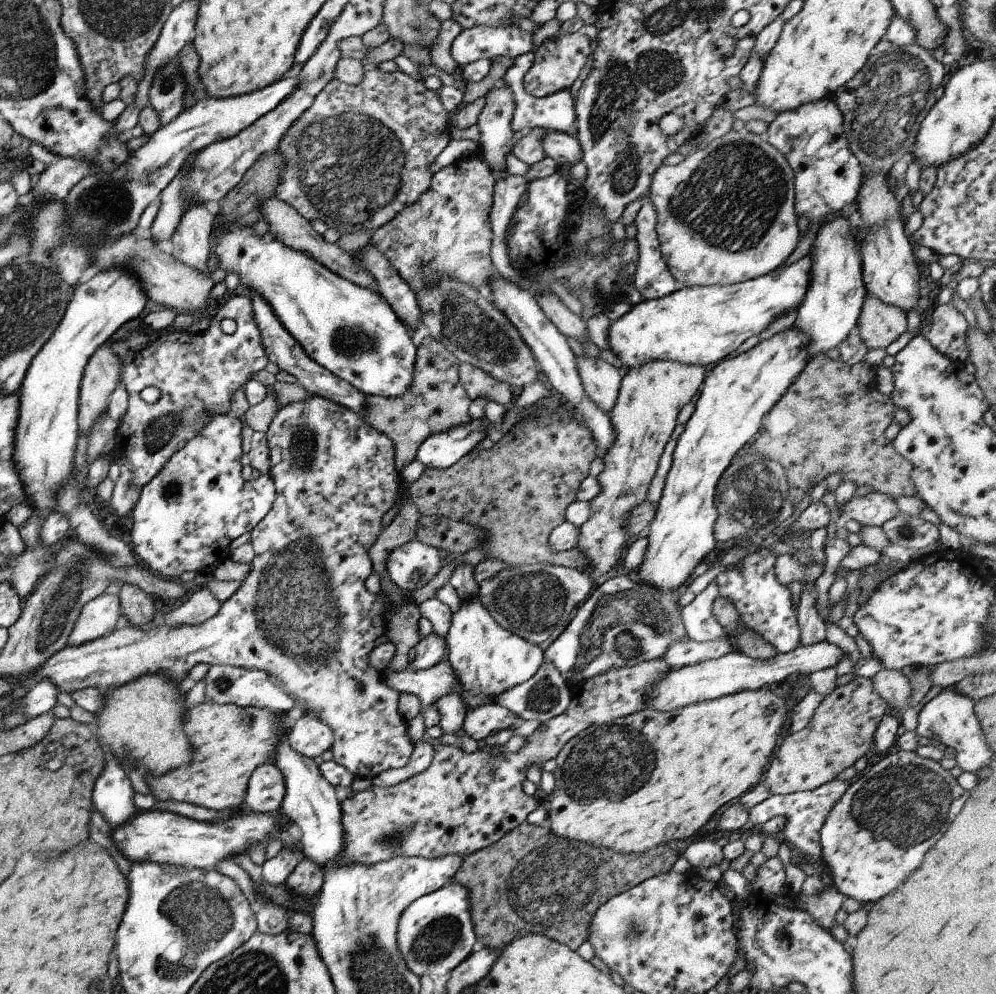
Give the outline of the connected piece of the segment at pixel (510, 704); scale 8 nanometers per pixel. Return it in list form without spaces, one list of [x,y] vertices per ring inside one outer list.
[[[549,663],[541,665],[535,674],[528,678],[525,682],[498,694],[492,701],[495,704],[508,708],[520,721],[527,719],[538,720],[541,724],[546,720],[561,714],[569,704],[571,694],[560,672]]]

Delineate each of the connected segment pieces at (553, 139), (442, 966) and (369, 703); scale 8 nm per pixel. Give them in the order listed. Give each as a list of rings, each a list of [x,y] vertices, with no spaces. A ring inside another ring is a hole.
[[[546,131],[542,137],[544,156],[549,156],[557,166],[579,163],[582,150],[577,139],[567,133]]]
[[[457,883],[424,894],[401,911],[396,922],[396,947],[415,976],[443,976],[471,953],[474,928],[468,913],[468,890]]]
[[[310,396],[303,402],[289,403],[273,415],[268,429],[264,433],[268,448],[268,459],[270,467],[268,475],[274,484],[274,499],[267,514],[248,532],[250,543],[254,550],[253,559],[250,562],[249,574],[241,580],[238,589],[225,601],[220,604],[219,610],[207,620],[194,625],[181,625],[168,627],[161,614],[154,616],[151,625],[146,629],[125,626],[120,624],[108,635],[84,642],[82,645],[64,647],[50,656],[36,671],[36,682],[41,679],[49,679],[59,691],[70,695],[89,687],[98,688],[102,693],[107,688],[117,688],[121,684],[127,684],[143,674],[161,672],[165,678],[169,678],[173,684],[179,682],[183,676],[187,676],[189,668],[193,668],[198,662],[211,665],[231,665],[236,667],[249,667],[263,671],[267,675],[275,676],[279,683],[276,686],[283,689],[293,700],[296,698],[296,705],[304,713],[316,716],[332,730],[332,745],[330,746],[332,760],[339,766],[350,772],[357,778],[370,778],[377,776],[383,770],[389,768],[401,768],[405,766],[412,752],[413,743],[405,733],[406,722],[397,713],[398,692],[386,685],[381,674],[373,670],[366,661],[367,653],[375,646],[375,640],[383,635],[386,628],[386,612],[388,603],[384,600],[381,592],[371,594],[363,585],[365,578],[372,574],[372,564],[368,557],[368,550],[375,542],[381,530],[381,516],[394,506],[399,492],[399,474],[394,467],[394,446],[382,432],[372,429],[361,417],[351,410],[342,407],[340,404],[322,399],[321,397]]]

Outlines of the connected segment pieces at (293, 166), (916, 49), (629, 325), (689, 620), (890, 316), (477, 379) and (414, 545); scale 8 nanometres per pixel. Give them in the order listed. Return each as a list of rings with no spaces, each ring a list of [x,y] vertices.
[[[377,66],[365,69],[361,80],[353,86],[331,79],[280,136],[276,152],[283,164],[273,196],[292,206],[305,220],[324,222],[340,236],[375,232],[429,188],[432,175],[429,166],[449,144],[451,126],[438,90],[425,88],[416,75],[406,75],[397,69],[383,72]]]
[[[881,38],[869,51],[867,60],[855,76],[834,90],[832,98],[843,117],[842,135],[846,138],[851,154],[854,154],[855,158],[860,161],[863,172],[887,174],[893,162],[905,154],[911,156],[911,145],[920,122],[936,101],[933,92],[941,84],[943,76],[945,76],[945,68],[931,56],[928,50],[915,44],[897,46]]]
[[[810,252],[787,267],[777,267],[763,276],[732,285],[681,286],[667,296],[643,299],[614,321],[607,328],[608,350],[617,358],[615,366],[629,369],[651,361],[675,361],[688,365],[710,367],[733,350],[745,339],[758,335],[775,317],[797,307],[805,294],[810,271]]]
[[[711,579],[689,604],[680,610],[684,634],[692,641],[712,641],[724,635],[724,630],[713,618],[713,599],[718,595],[717,583]]]
[[[866,292],[855,328],[868,349],[885,350],[906,329],[905,315],[898,306],[885,304]]]
[[[458,363],[458,381],[470,400],[485,398],[504,406],[508,411],[516,392],[510,384],[495,380],[490,374],[467,363]]]
[[[415,538],[391,550],[385,564],[390,581],[398,586],[403,594],[408,590],[421,588],[443,565],[438,549]]]

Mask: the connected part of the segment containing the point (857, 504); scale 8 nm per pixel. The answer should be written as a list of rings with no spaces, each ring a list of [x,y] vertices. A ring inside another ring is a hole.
[[[872,491],[864,496],[854,494],[841,510],[842,519],[853,519],[861,526],[880,527],[886,520],[898,513],[894,497],[888,494]]]

